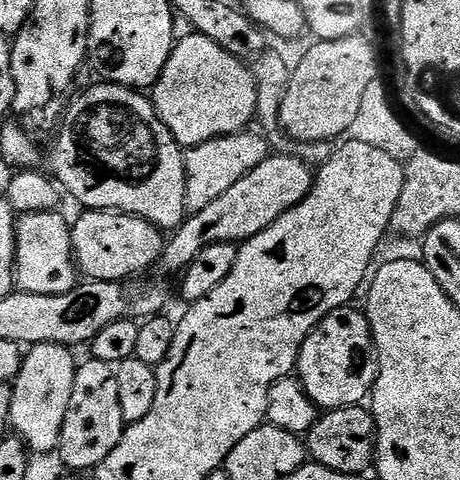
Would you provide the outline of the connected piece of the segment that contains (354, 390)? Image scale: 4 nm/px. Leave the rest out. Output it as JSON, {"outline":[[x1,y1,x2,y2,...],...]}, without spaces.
{"outline":[[344,307,325,315,321,323,305,339,299,352,297,376,303,390,313,399,320,410,344,409,350,405,363,405,370,398,371,389,379,374,379,357,375,353,375,340,371,334,371,324,367,321,366,312,355,310,355,307]]}

